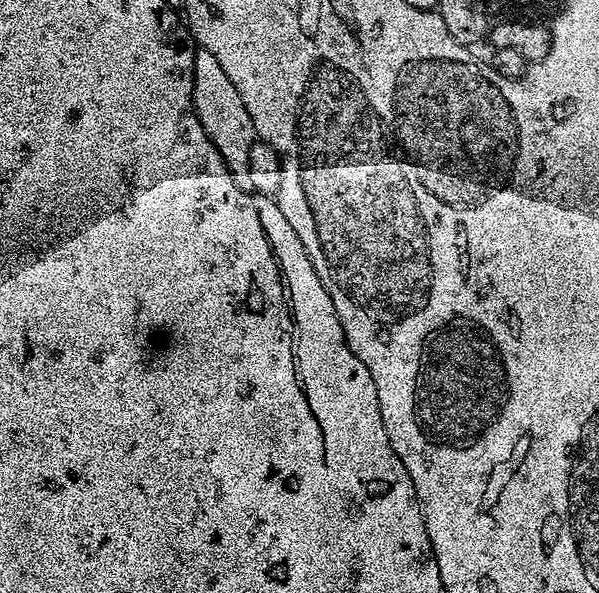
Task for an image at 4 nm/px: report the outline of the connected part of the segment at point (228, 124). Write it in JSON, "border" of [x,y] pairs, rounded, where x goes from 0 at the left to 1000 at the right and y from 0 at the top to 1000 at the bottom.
{"border":[[[332,81],[322,98],[319,170],[336,206],[336,219],[342,219],[342,226],[349,226],[349,239],[362,246],[362,260],[369,260],[389,307],[417,319],[416,263],[417,250],[429,239],[426,214],[416,199],[416,185],[409,185],[409,172],[402,172],[402,159],[396,159],[396,145],[382,138],[382,130],[376,126],[376,118],[369,118],[362,98],[356,98],[356,91],[349,91],[349,84],[341,81]]]}

